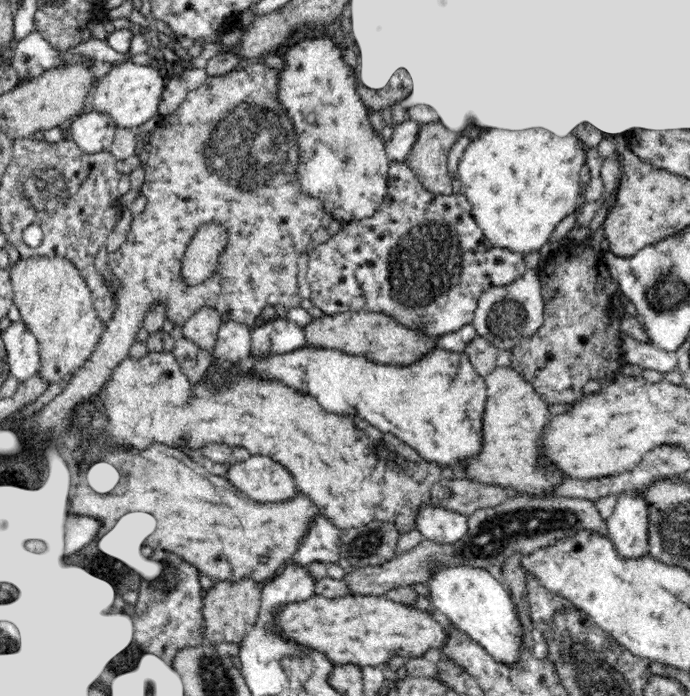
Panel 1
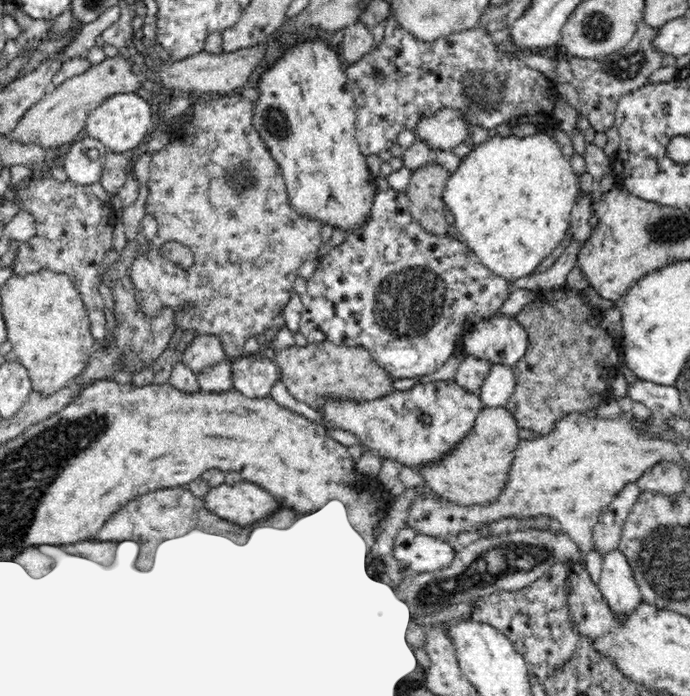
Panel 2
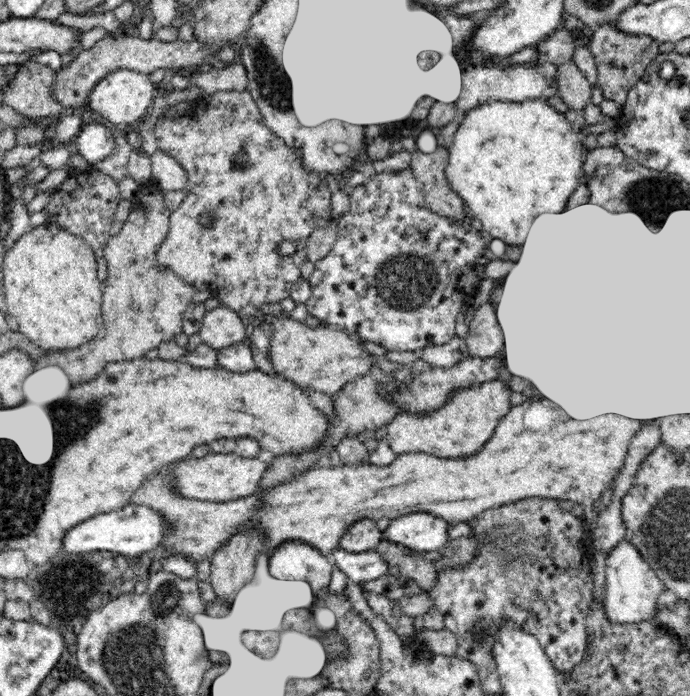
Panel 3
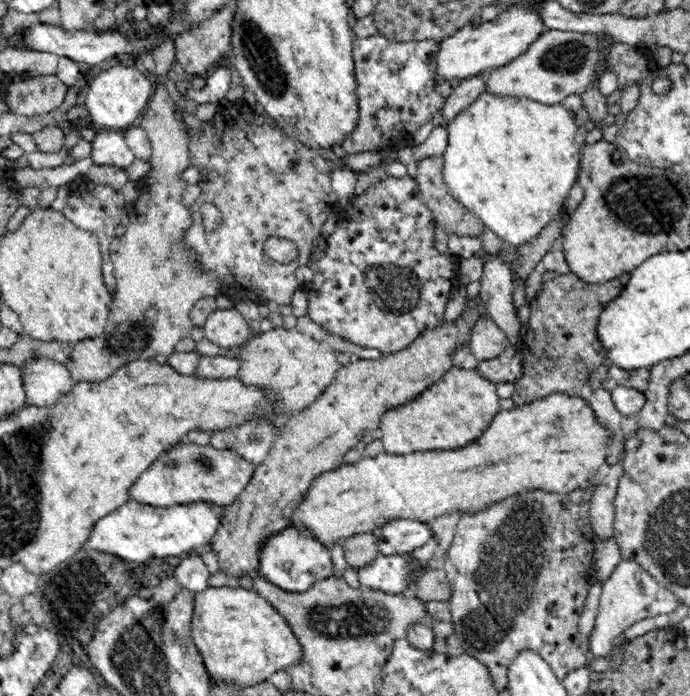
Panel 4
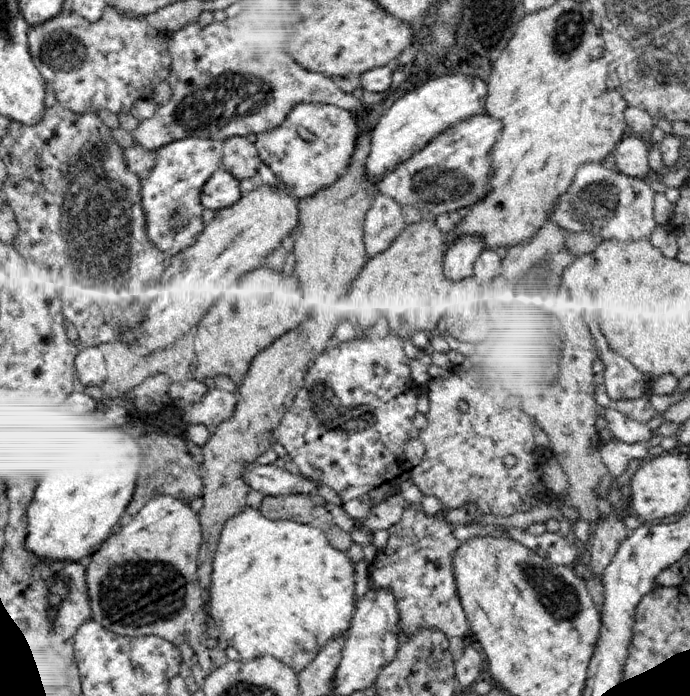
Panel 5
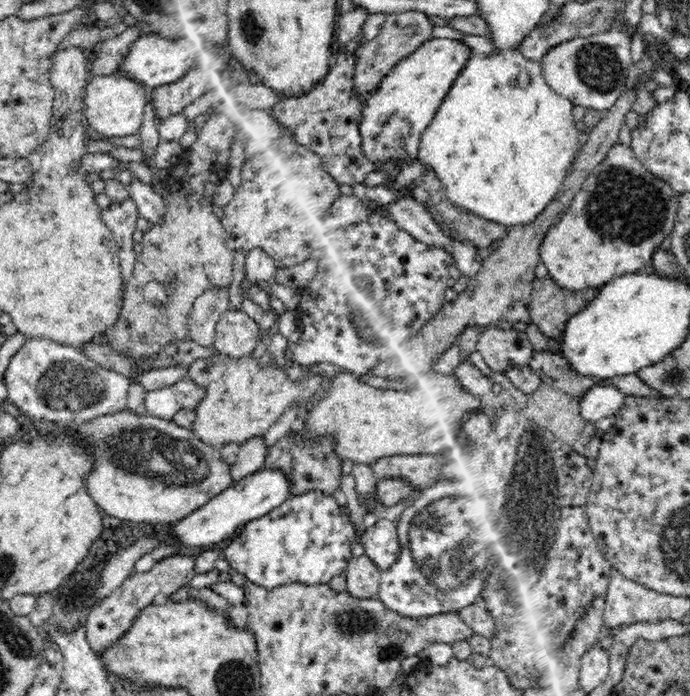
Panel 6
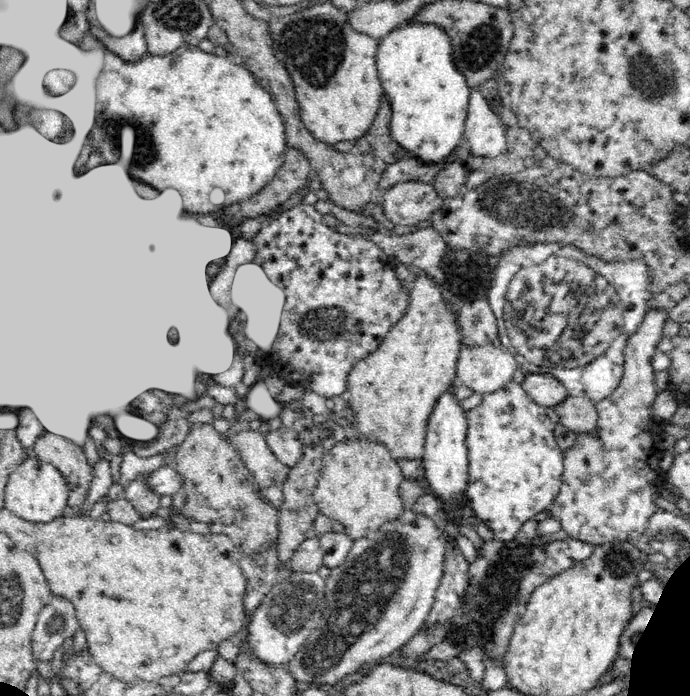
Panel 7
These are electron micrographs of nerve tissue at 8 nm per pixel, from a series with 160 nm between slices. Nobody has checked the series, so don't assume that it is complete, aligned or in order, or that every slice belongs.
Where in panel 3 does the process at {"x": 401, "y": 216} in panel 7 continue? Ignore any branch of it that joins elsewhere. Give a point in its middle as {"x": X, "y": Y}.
{"x": 486, "y": 337}

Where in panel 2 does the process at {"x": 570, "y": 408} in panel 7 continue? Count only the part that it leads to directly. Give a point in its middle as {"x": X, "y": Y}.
{"x": 57, "y": 484}

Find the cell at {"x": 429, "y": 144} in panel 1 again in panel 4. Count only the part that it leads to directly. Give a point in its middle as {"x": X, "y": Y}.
{"x": 457, "y": 220}

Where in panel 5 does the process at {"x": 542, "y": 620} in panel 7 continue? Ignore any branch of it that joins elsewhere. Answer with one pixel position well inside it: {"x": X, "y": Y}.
{"x": 336, "y": 34}

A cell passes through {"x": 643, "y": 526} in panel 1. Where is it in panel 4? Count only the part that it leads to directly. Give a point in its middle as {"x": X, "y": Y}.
{"x": 630, "y": 595}

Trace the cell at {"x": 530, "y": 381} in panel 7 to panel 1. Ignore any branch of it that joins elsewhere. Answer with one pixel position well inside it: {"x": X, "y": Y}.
{"x": 435, "y": 524}

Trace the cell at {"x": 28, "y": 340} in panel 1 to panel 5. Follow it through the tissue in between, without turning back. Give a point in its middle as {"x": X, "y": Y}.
{"x": 630, "y": 156}

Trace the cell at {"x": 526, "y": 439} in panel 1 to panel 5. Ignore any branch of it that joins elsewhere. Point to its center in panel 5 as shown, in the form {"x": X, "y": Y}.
{"x": 265, "y": 304}

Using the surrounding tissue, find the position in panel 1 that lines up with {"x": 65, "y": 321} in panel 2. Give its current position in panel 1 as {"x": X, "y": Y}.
{"x": 72, "y": 295}

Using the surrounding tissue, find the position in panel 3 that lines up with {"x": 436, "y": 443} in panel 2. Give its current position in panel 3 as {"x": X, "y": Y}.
{"x": 444, "y": 414}

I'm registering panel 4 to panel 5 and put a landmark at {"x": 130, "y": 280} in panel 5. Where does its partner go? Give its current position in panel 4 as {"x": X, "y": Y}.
{"x": 508, "y": 494}

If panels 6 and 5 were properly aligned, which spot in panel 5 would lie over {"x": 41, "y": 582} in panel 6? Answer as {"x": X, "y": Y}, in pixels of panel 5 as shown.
{"x": 529, "y": 16}

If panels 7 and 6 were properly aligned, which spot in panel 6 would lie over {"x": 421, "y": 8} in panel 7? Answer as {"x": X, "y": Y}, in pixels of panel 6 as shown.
{"x": 689, "y": 304}

